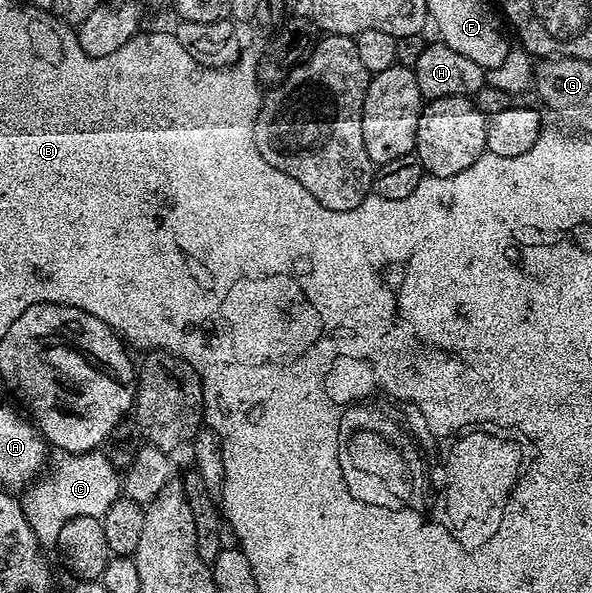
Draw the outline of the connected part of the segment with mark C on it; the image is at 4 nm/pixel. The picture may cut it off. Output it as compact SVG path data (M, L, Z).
M104 452L61 453L59 457L52 470L52 482L37 481L31 487L32 498L25 497L22 502L30 528L34 528L34 536L44 548L55 547L58 532L62 532L62 527L70 520L78 516L103 518L106 508L110 508L110 504L114 504L114 500L122 494L121 475L116 475L111 460Z

